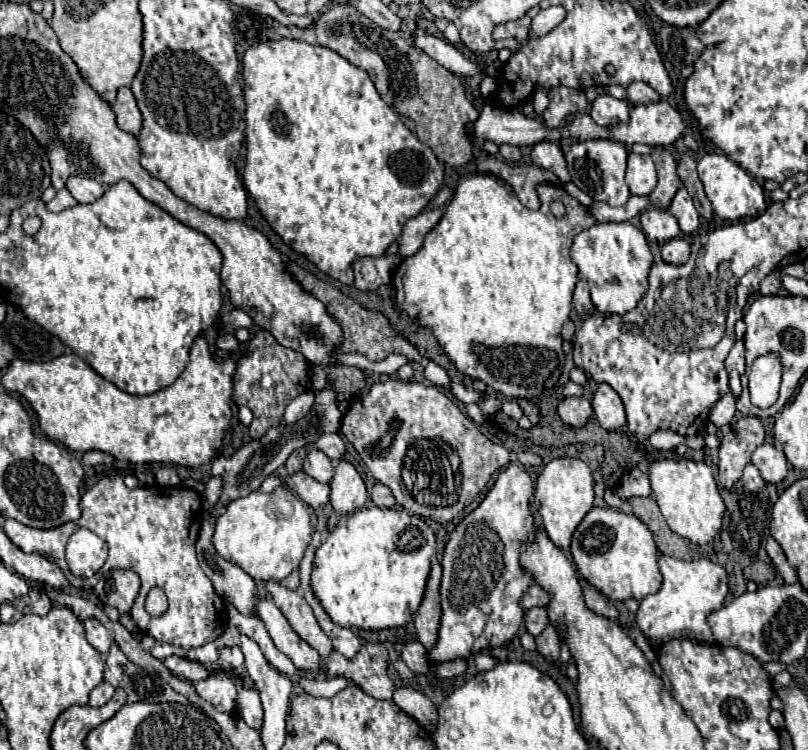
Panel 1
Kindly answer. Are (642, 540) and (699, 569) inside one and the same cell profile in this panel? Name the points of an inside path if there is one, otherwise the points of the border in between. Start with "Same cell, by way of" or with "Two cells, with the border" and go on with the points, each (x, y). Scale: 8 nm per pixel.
Two cells, with the border (639, 601), (642, 601), (646, 596), (655, 594), (661, 588), (663, 582), (663, 575), (662, 568), (660, 568), (658, 564), (658, 560), (661, 555)

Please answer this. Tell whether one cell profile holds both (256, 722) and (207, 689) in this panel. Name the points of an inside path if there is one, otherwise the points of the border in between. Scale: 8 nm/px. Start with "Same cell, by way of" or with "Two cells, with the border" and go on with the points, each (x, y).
Two cells, with the border (236, 714), (235, 701), (237, 701), (240, 686)

